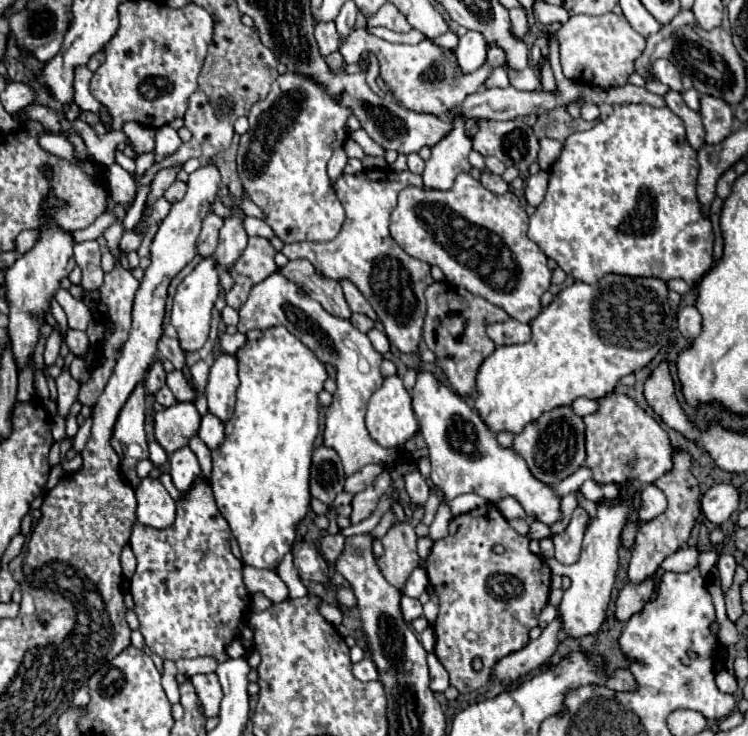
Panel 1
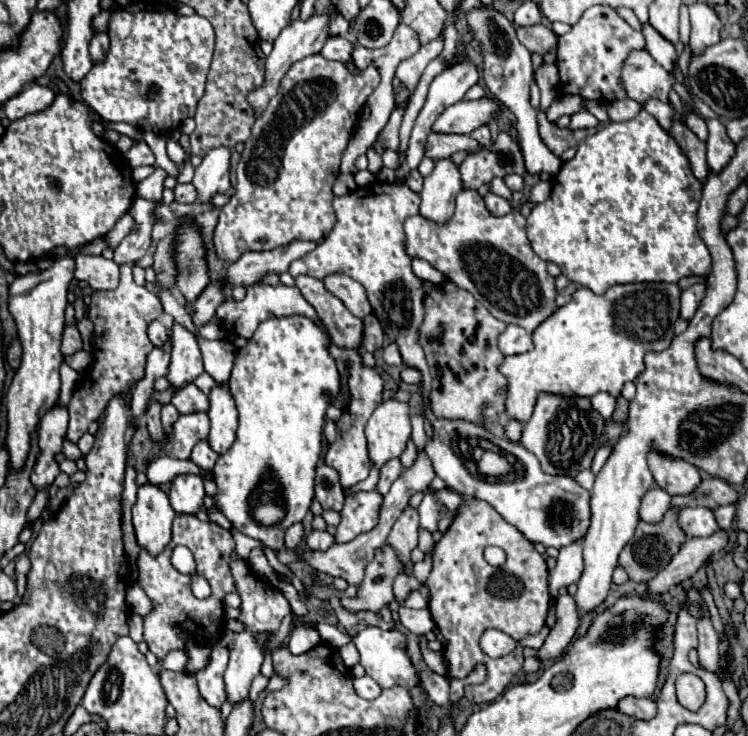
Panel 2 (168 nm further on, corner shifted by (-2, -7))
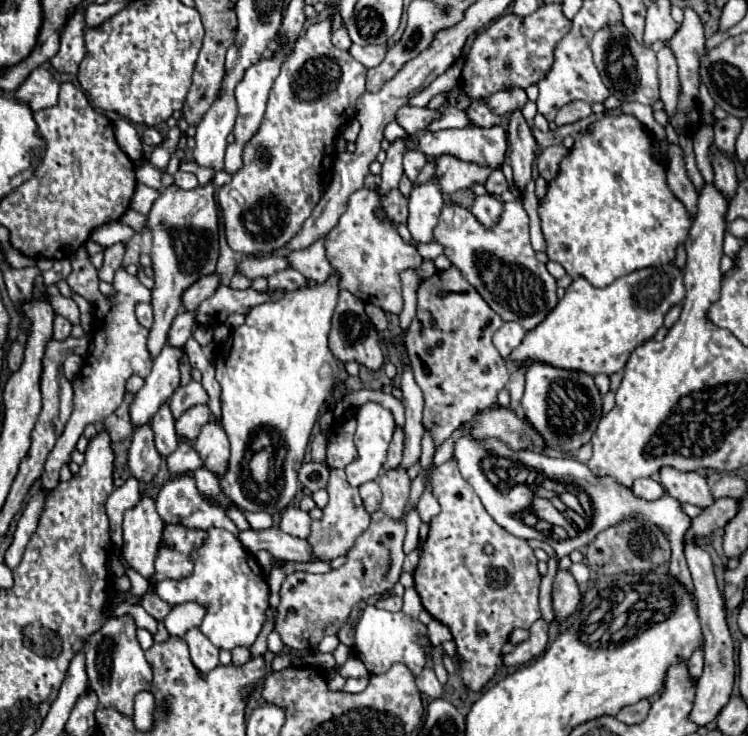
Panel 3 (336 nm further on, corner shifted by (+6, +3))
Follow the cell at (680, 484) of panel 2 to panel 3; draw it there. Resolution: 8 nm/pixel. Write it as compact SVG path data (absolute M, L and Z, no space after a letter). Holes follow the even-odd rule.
M666 466L664 470L660 470L660 484L678 502L688 502L702 510L714 504L714 498L706 480L696 472L678 472Z

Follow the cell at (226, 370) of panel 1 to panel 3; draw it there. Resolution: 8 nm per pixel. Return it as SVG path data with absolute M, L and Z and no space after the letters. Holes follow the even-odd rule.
M216 420L208 422L208 426L204 426L200 436L194 440L194 448L204 462L202 468L210 470L218 478L226 474L230 446L228 446L228 436L220 422L216 422Z

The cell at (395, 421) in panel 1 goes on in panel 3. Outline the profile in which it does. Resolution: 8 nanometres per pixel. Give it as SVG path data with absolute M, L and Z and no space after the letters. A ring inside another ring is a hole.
M366 402L358 412L356 412L356 434L354 434L354 444L358 448L358 460L350 462L346 466L346 476L350 486L358 488L360 484L368 482L368 480L376 480L382 472L382 466L386 462L386 452L388 452L388 444L392 440L392 432L394 432L394 418L392 412L386 410L384 406L376 404L376 402Z

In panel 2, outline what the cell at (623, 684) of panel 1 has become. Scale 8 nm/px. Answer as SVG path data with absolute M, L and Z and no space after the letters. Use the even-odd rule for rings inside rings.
M624 696L618 706L620 712L624 712L626 716L632 718L640 718L640 720L650 720L652 716L656 716L656 702L652 698L636 698L636 696Z

